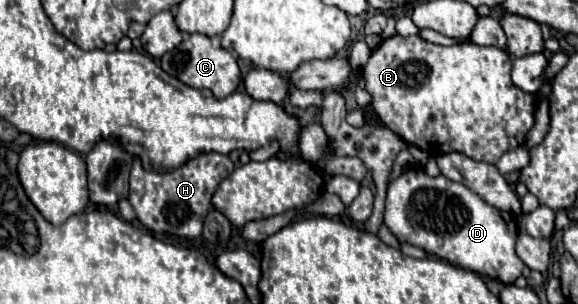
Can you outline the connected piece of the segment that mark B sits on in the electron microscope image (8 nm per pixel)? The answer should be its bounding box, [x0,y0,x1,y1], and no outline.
[363,34,541,164]

